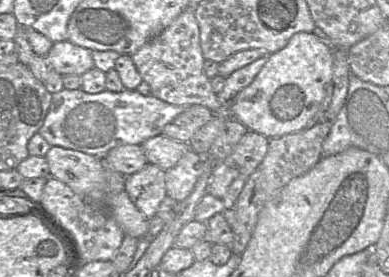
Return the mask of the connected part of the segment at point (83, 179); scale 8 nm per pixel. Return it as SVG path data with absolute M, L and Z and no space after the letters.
M51 146L45 157L50 177L62 181L76 194L89 194L104 181L101 157L60 146Z

